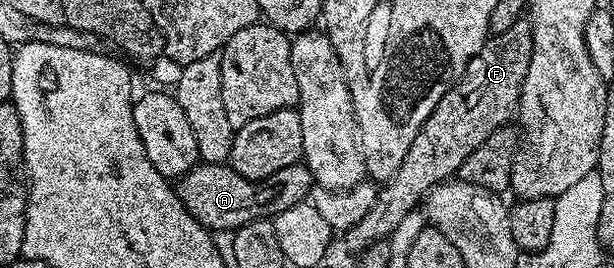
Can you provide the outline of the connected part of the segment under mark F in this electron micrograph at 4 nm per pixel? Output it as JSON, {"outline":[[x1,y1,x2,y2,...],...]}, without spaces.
{"outline":[[525,16,515,20,507,32,485,39,483,48,479,48,477,55,467,64,461,79,445,93,439,104,435,104,435,112,431,112,423,128,419,128,419,136,415,136,407,156,403,156,399,172,378,189,375,204,361,215,359,224,344,231,343,238,354,246,354,251,360,252,373,242,388,240,395,228,399,228,403,216,416,209,429,191,450,181,463,160,467,160,467,156,471,156,471,152,475,152,495,128,508,126,514,121,521,104,523,80,527,68,531,68,532,47,531,24]]}

